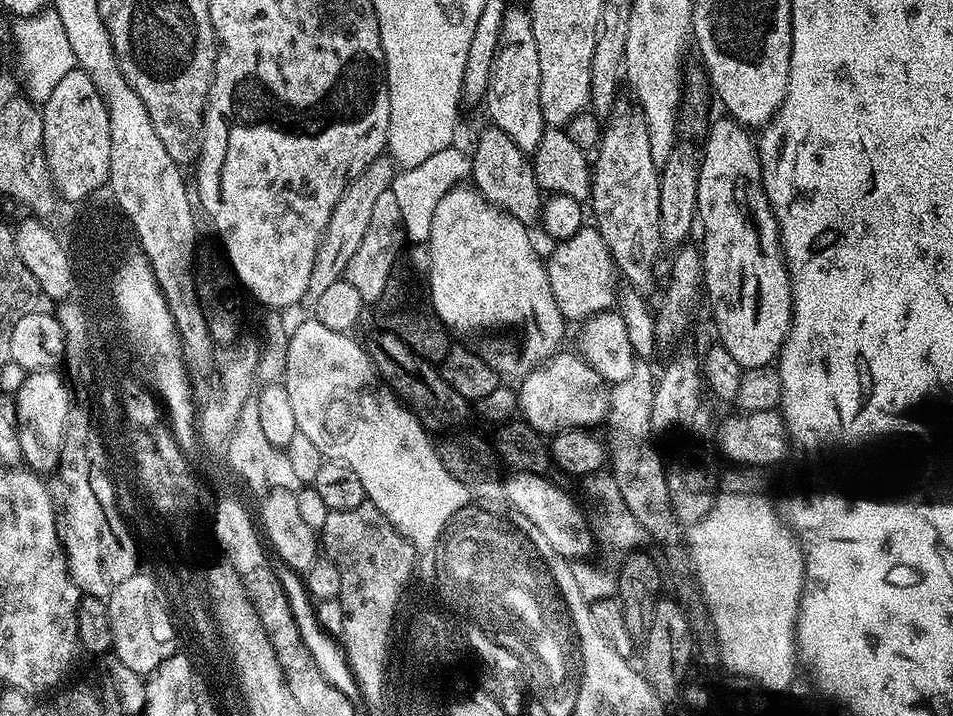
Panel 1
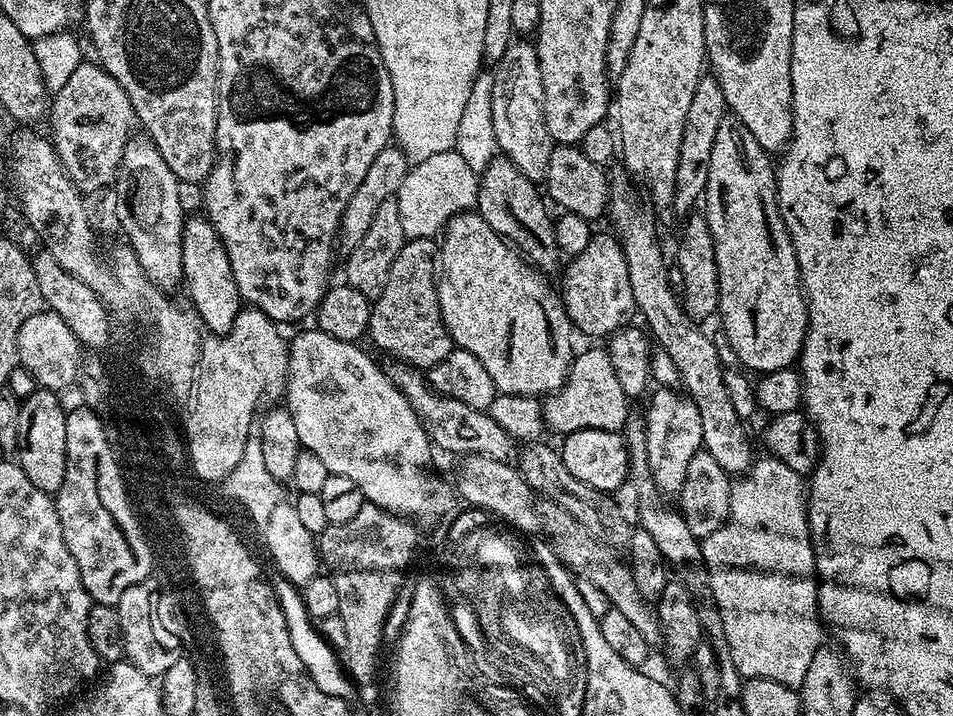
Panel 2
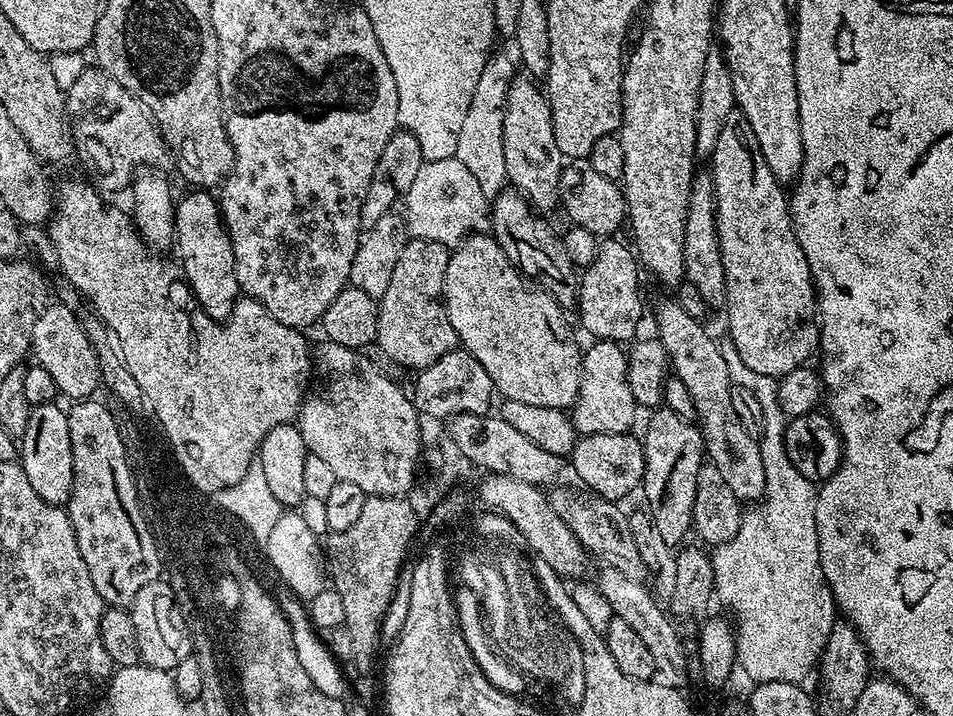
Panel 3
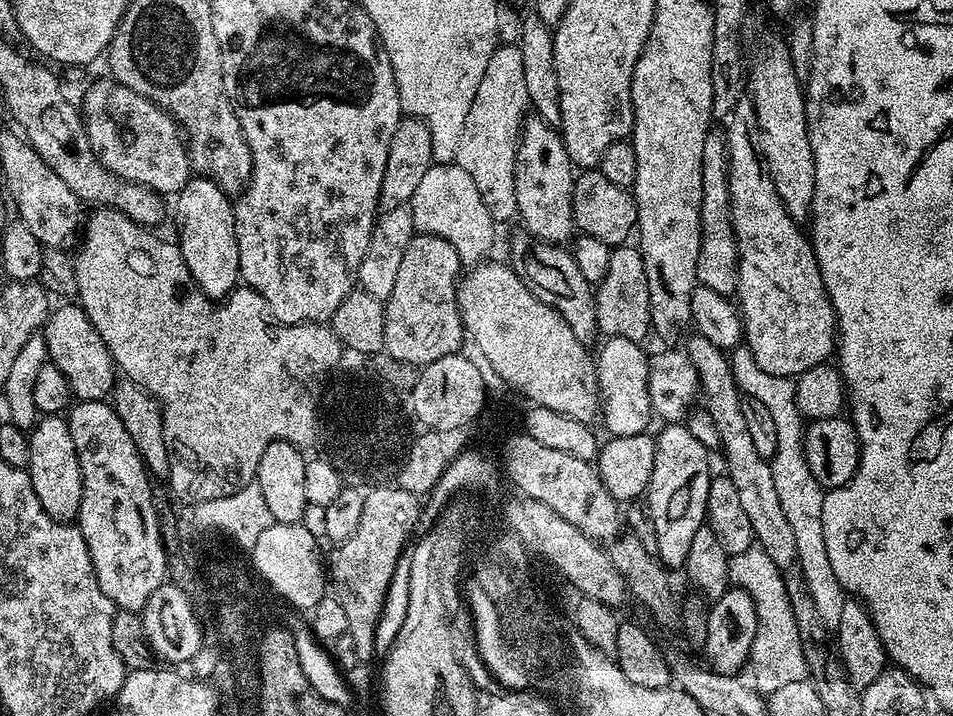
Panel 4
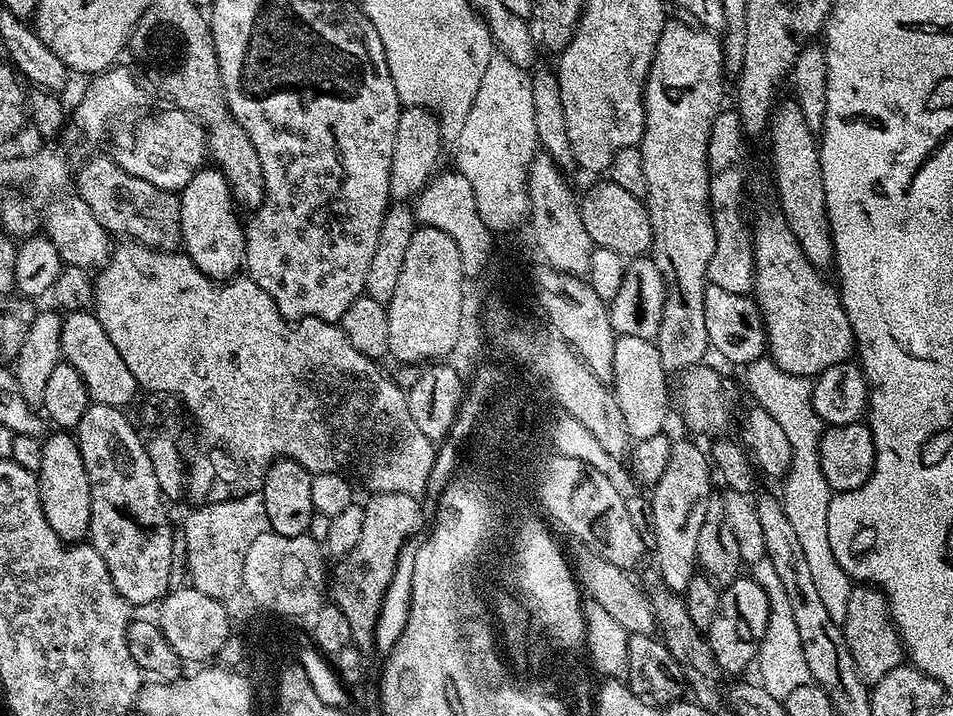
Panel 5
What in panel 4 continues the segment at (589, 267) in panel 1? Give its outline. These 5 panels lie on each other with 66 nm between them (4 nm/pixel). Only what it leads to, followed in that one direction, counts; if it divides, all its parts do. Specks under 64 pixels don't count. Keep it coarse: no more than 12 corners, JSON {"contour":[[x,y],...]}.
{"contour":[[616,246],[595,289],[605,337],[653,331],[639,247]]}

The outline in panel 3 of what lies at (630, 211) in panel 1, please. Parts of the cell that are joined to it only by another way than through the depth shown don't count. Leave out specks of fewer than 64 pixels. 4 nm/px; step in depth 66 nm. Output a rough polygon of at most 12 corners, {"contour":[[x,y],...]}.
{"contour":[[679,299],[656,308],[711,467],[741,502],[763,497],[761,441],[734,410],[717,337]]}

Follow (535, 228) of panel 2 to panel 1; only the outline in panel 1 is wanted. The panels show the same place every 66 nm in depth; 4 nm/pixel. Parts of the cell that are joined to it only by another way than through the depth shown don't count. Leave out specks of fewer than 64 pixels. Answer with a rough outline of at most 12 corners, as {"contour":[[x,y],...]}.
{"contour":[[488,126],[470,152],[471,183],[517,222],[539,221],[529,157]]}

